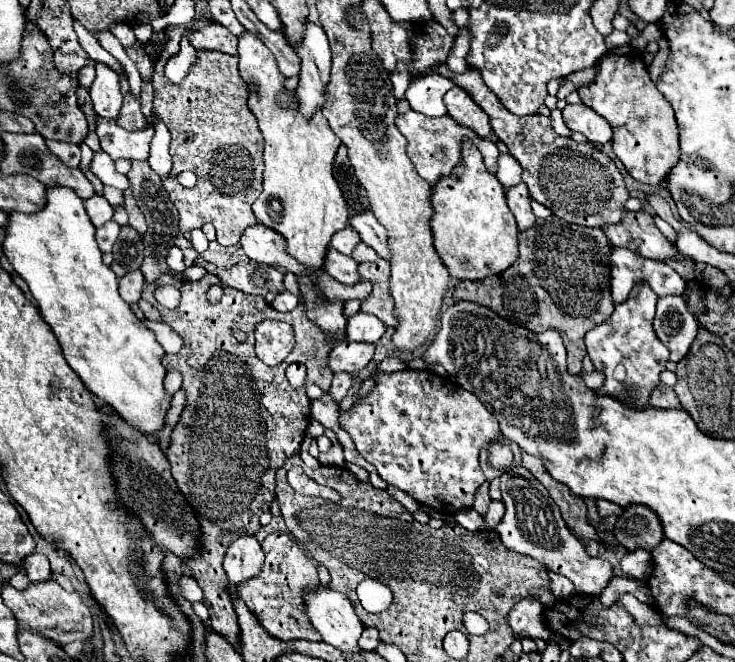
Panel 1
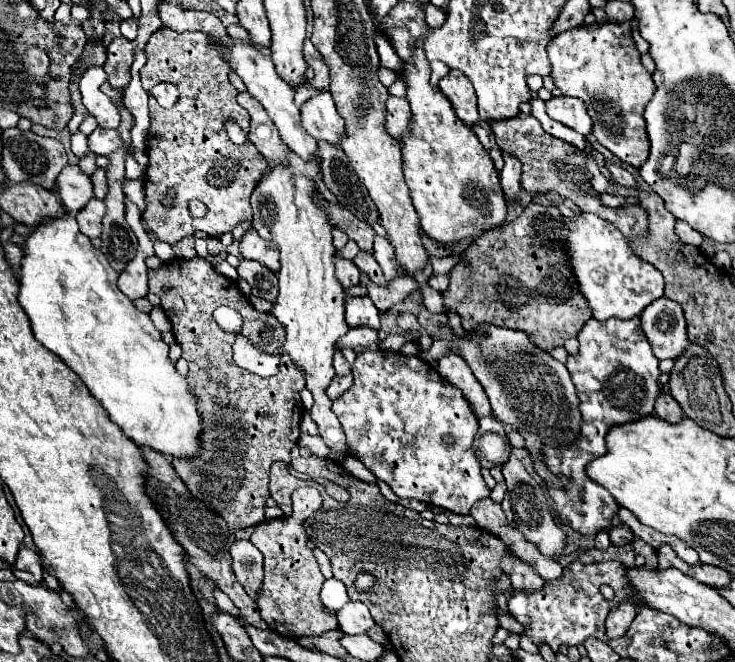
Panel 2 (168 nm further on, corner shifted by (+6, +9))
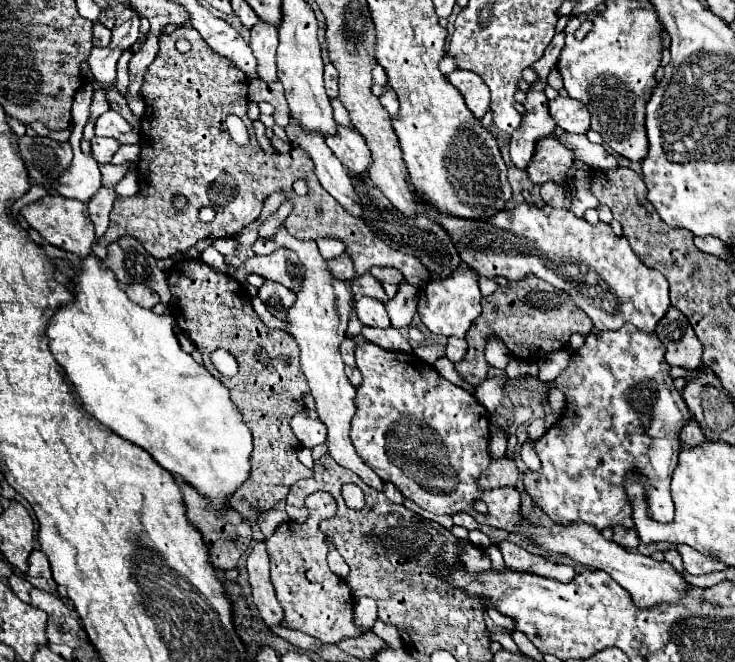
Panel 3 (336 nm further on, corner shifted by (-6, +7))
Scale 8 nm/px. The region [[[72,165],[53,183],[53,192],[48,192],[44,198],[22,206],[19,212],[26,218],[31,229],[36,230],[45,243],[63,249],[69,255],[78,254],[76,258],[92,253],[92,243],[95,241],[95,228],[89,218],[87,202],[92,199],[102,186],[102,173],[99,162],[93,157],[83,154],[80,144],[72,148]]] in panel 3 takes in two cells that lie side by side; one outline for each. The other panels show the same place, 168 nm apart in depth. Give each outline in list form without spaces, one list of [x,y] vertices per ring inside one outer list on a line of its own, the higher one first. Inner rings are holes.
[[[80,144],[72,151],[72,165],[53,183],[53,192],[63,198],[87,203],[102,186],[99,162],[83,154]]]
[[[48,192],[44,198],[34,201],[19,210],[31,229],[36,230],[45,243],[63,249],[69,255],[78,254],[76,258],[92,253],[92,243],[95,241],[95,228],[89,218],[87,203],[63,198],[55,192]]]

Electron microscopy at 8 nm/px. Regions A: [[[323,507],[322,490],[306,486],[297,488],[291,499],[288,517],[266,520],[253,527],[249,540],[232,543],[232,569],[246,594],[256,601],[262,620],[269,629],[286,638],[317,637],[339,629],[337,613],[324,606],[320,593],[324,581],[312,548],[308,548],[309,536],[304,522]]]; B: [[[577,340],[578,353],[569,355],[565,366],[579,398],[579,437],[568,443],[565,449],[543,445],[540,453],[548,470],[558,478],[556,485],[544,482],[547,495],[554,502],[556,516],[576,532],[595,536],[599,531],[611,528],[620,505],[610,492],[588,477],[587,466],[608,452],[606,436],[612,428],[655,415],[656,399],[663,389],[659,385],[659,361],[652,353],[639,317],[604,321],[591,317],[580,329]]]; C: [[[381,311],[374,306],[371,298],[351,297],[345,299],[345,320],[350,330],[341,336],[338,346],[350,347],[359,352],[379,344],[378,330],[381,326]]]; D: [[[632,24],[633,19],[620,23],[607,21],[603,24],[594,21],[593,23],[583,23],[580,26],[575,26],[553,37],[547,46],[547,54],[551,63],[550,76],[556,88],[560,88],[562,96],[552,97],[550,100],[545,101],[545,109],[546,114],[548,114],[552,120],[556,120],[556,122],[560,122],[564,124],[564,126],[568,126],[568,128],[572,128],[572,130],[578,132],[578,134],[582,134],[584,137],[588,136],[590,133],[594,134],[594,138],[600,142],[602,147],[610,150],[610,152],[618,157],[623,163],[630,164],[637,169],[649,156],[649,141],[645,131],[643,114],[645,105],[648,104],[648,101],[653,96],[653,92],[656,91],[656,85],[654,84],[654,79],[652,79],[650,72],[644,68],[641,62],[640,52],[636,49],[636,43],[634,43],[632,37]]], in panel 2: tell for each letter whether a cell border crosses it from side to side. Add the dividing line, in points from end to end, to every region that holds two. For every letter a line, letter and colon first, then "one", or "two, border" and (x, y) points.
A: two, border (249, 538), (249, 541), (262, 557), (263, 577), (256, 600)
B: one
C: two, border (350, 328), (358, 325), (367, 325), (377, 330)
D: two, border (562, 95), (576, 97), (583, 103), (591, 117), (591, 132)

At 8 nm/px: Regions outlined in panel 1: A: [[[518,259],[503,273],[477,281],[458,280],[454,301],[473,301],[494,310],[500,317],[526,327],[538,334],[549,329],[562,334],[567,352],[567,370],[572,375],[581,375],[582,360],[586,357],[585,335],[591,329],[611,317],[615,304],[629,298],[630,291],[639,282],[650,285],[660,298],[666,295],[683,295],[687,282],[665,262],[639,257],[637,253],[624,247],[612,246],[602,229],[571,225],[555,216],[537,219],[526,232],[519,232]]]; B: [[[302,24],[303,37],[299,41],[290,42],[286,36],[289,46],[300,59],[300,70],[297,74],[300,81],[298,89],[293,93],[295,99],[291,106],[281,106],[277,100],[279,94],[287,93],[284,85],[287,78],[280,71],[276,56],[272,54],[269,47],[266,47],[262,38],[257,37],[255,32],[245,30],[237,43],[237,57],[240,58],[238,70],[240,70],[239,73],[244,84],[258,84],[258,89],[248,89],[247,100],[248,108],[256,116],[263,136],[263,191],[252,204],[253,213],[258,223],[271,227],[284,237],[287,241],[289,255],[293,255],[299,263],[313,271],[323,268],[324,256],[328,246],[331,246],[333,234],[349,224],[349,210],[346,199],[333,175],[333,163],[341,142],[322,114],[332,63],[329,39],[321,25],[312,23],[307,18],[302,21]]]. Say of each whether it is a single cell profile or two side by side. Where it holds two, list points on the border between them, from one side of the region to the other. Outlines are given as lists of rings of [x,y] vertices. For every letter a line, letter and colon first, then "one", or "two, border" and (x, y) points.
A: two, border (612, 246), (608, 257), (610, 264), (609, 288), (612, 300), (615, 303)
B: two, border (295, 99), (299, 103), (298, 109), (306, 117), (309, 117), (319, 107), (321, 108)

